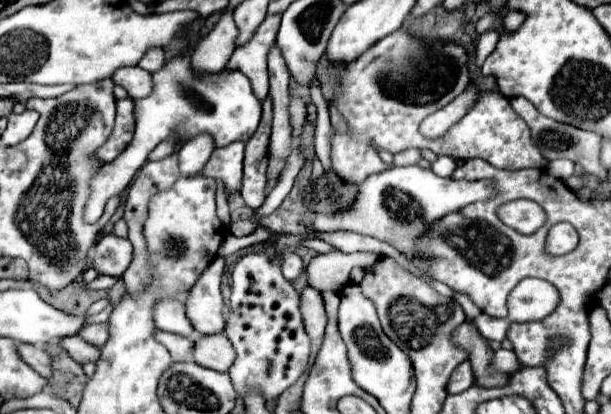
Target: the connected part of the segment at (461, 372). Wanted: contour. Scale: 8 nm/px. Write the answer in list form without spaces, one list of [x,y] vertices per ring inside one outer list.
[[[463,361],[463,363],[457,365],[457,369],[453,371],[453,377],[449,377],[447,393],[461,393],[461,391],[469,389],[471,385],[473,385],[471,365],[469,365],[469,361]]]

